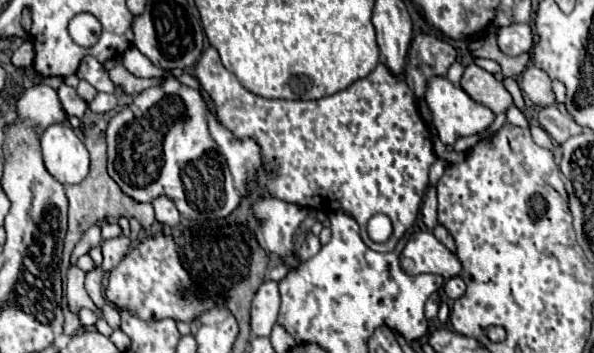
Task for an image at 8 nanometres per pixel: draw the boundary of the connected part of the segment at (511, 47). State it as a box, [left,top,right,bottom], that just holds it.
[499,23,533,57]

